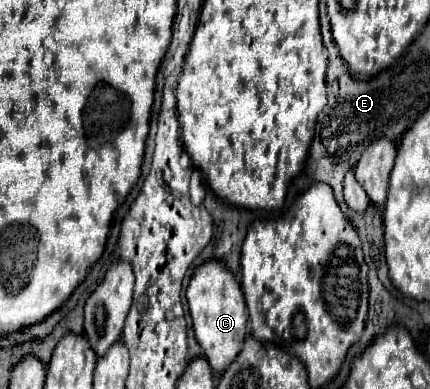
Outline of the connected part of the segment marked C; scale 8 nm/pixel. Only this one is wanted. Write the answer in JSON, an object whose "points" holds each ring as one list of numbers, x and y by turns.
{"points":[[209,259,199,265,187,287,187,301,193,319,193,329,205,357,215,373,223,369,237,357,247,335,247,307,241,293,241,285,235,273,219,259]]}

